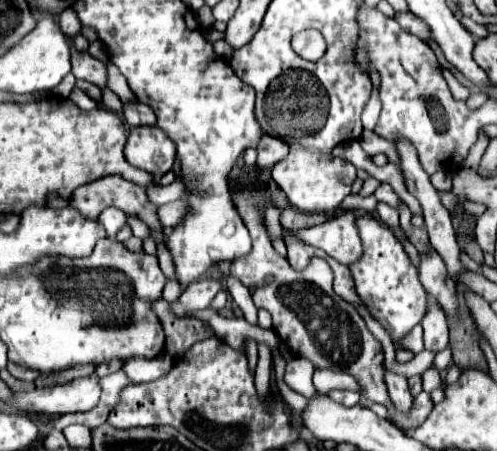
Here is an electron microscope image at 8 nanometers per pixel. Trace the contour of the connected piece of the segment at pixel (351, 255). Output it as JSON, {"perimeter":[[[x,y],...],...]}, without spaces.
{"perimeter":[[[339,212],[335,218],[311,226],[291,230],[303,244],[325,250],[341,264],[351,264],[361,258],[361,238],[355,226],[357,212]]]}

